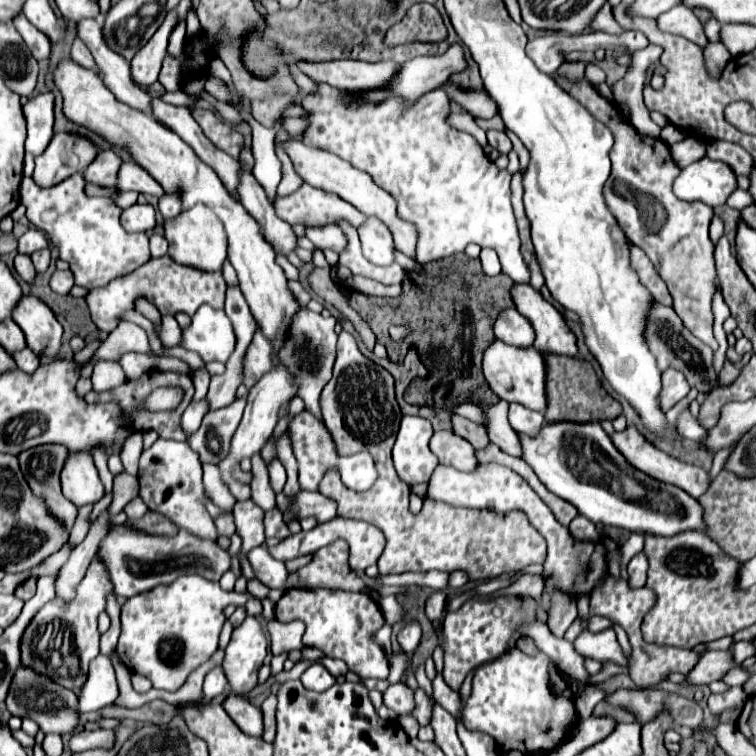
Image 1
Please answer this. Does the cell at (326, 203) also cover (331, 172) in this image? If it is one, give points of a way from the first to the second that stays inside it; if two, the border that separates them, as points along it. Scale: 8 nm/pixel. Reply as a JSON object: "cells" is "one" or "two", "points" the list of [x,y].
{"cells":"two","points":[[304,181],[307,184],[311,184],[311,186],[316,186],[336,194],[368,217]]}

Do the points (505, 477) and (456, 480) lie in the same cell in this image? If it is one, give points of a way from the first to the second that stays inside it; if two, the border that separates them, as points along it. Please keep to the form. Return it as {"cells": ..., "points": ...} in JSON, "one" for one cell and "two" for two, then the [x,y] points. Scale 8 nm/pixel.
{"cells":"one","points":[[480,483]]}

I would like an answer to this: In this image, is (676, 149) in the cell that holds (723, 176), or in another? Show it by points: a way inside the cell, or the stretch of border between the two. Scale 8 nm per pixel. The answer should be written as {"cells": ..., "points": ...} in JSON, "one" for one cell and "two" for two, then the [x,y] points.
{"cells":"two","points":[[681,168],[689,164],[694,164],[696,161],[699,161],[700,159],[706,157]]}

